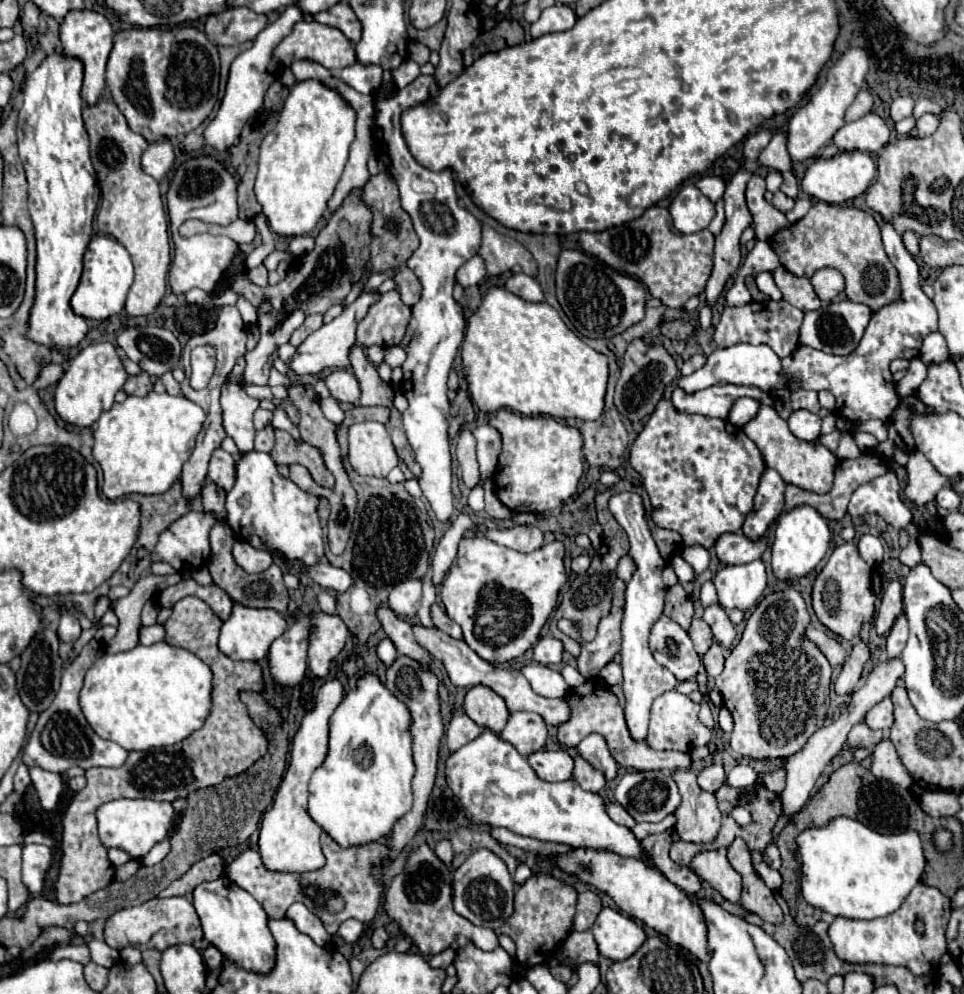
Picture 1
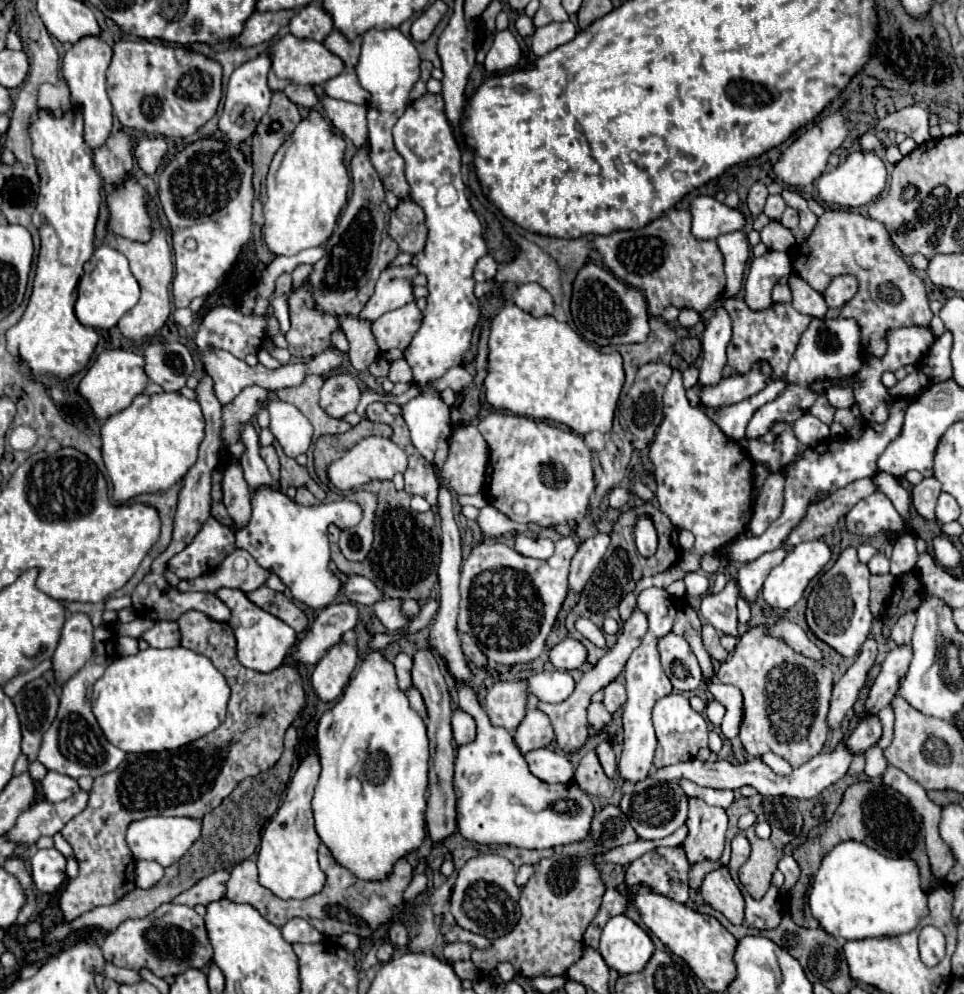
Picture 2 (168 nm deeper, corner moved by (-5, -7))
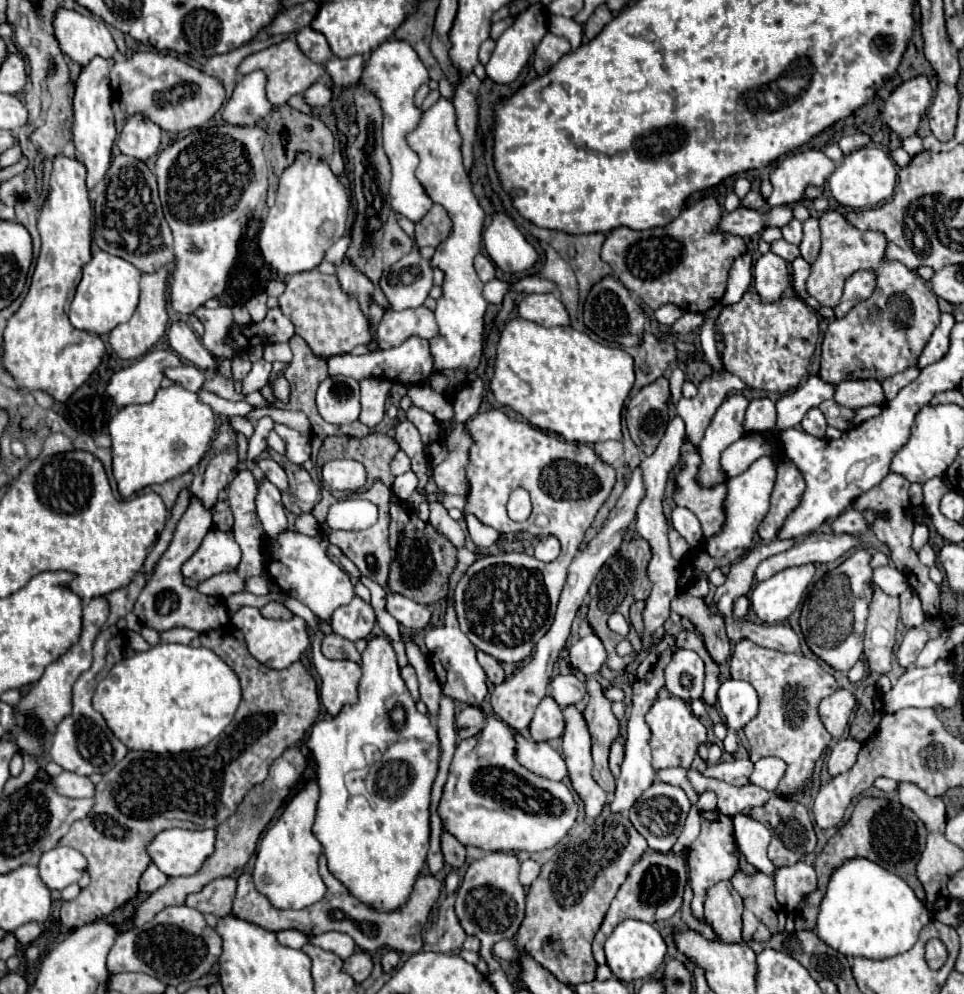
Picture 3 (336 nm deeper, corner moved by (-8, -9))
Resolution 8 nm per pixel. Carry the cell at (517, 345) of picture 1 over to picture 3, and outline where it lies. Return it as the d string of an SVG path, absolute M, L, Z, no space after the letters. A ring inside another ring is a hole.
M521 317L509 319L501 333L495 359L495 375L489 383L495 399L525 417L531 425L553 431L567 441L597 443L607 439L621 441L621 409L633 387L633 357L623 349L605 347L573 327L545 329Z

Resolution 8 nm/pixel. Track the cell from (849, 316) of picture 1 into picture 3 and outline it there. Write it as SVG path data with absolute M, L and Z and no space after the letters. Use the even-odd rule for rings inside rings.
M809 375L797 389L791 393L785 393L777 399L777 423L771 429L775 437L779 437L785 429L791 429L801 423L805 413L813 407L817 407L825 399L833 399L835 385L821 379L821 375Z

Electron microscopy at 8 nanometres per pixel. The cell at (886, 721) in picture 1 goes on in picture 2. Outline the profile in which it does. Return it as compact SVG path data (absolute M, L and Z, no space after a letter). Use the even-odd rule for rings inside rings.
M868 715L858 723L858 727L844 739L844 747L852 751L852 755L862 755L868 747L872 747L882 735L882 725L876 715Z

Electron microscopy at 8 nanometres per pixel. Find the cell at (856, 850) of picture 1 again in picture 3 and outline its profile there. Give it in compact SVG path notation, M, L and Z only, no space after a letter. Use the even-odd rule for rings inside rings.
M855 857L855 859L845 861L841 867L837 867L827 883L827 891L819 905L817 935L827 945L831 945L835 951L839 951L843 955L883 959L883 957L893 957L893 955L909 951L915 945L919 931L931 919L933 919L931 911L925 907L923 901L917 899L915 891L905 883L905 879L901 879L899 875L883 869L881 865L877 865L865 857Z

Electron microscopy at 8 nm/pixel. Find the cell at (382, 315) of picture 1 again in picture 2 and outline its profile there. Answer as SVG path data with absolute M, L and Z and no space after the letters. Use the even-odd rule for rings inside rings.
M408 303L396 311L384 313L382 319L376 319L372 323L372 333L378 341L380 351L390 349L406 349L416 331L422 325L422 311L416 307L416 303Z

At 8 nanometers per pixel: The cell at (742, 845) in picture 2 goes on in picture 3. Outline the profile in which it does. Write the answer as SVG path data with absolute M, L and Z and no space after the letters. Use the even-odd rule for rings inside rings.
M737 871L731 877L735 891L743 897L743 939L767 941L771 935L783 929L785 913L775 899L775 881L763 873L747 877Z

